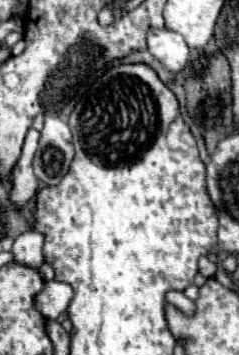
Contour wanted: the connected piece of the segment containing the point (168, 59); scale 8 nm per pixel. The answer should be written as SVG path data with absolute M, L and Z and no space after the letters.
M165 27L147 31L147 49L171 73L181 71L189 61L189 47L185 39Z

